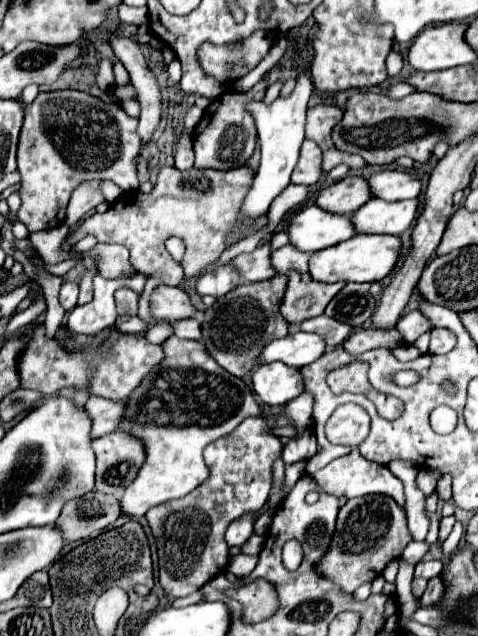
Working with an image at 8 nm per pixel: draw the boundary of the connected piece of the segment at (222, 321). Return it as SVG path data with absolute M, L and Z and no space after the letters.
M274 275L266 281L244 283L240 287L234 287L234 291L220 297L212 307L204 311L202 343L210 351L214 361L228 373L244 377L256 365L256 357L262 353L262 349L270 341L288 333L288 323L278 313L280 301L286 293L286 281L288 277Z

